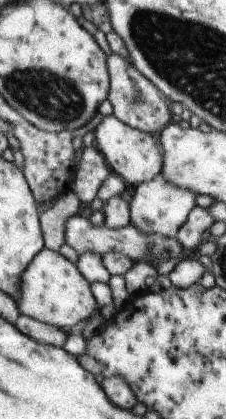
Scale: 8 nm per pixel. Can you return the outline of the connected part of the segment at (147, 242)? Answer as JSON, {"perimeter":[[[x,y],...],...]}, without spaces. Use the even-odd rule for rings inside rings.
{"perimeter":[[[75,214],[66,220],[64,242],[76,252],[77,256],[83,254],[85,251],[93,251],[101,255],[103,253],[114,252],[124,254],[135,262],[150,259],[158,263],[161,260],[175,258],[182,252],[182,246],[173,237],[166,237],[157,233],[144,233],[131,225],[120,229],[107,229],[103,226],[94,227],[91,224],[89,225],[87,219],[87,217],[80,217],[78,214]]]}

